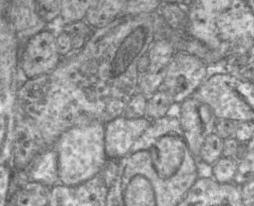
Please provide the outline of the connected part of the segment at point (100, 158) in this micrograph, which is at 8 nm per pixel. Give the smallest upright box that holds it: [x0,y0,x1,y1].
[54,120,107,185]

